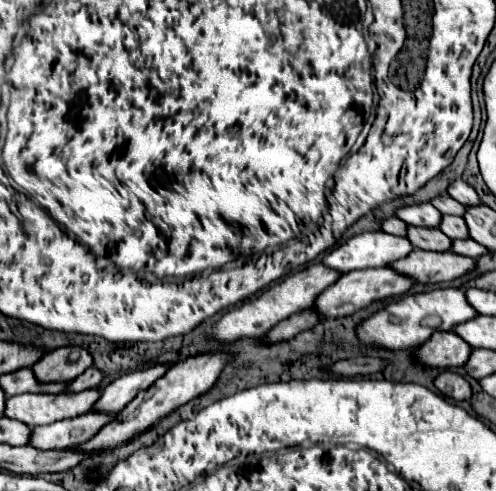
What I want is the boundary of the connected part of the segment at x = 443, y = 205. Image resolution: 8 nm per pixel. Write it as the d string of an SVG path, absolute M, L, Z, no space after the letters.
M442 194L442 196L436 196L432 200L432 204L442 212L442 214L454 214L454 216L464 216L466 208L464 204L460 204L458 200L452 200L448 194Z

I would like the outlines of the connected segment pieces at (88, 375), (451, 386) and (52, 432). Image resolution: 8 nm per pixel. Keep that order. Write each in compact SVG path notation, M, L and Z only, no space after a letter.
M90 366L86 372L82 372L76 380L70 382L68 390L70 390L70 392L82 392L82 390L86 390L86 388L98 388L102 380L104 380L104 372L98 370L96 366Z
M444 370L436 380L434 380L436 388L448 396L448 398L454 398L454 400L470 400L472 398L472 386L468 384L466 378L462 378L460 374L456 372L450 372L450 370Z
M90 410L82 416L58 420L56 424L32 428L30 444L40 450L62 450L72 448L78 444L84 444L90 440L90 436L96 436L104 424L110 424L114 416L108 416L108 412L96 412Z

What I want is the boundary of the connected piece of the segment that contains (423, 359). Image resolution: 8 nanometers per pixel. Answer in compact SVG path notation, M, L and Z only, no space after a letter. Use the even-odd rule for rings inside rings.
M434 332L428 342L416 352L418 362L432 368L460 368L468 362L472 346L466 344L456 332Z

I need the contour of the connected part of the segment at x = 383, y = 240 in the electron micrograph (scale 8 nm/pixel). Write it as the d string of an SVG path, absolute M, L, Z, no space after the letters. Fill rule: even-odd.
M364 232L334 248L322 262L338 272L352 272L362 268L388 266L412 252L412 242L404 236L378 232Z

